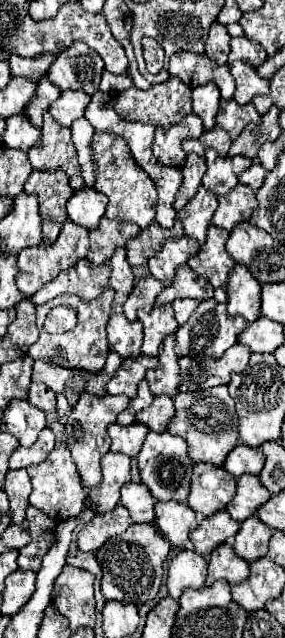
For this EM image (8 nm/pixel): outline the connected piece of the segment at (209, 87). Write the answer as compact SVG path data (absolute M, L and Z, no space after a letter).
M214 83L200 85L192 91L192 103L194 103L194 113L204 121L204 131L212 129L216 125L214 117L220 107L220 91Z

